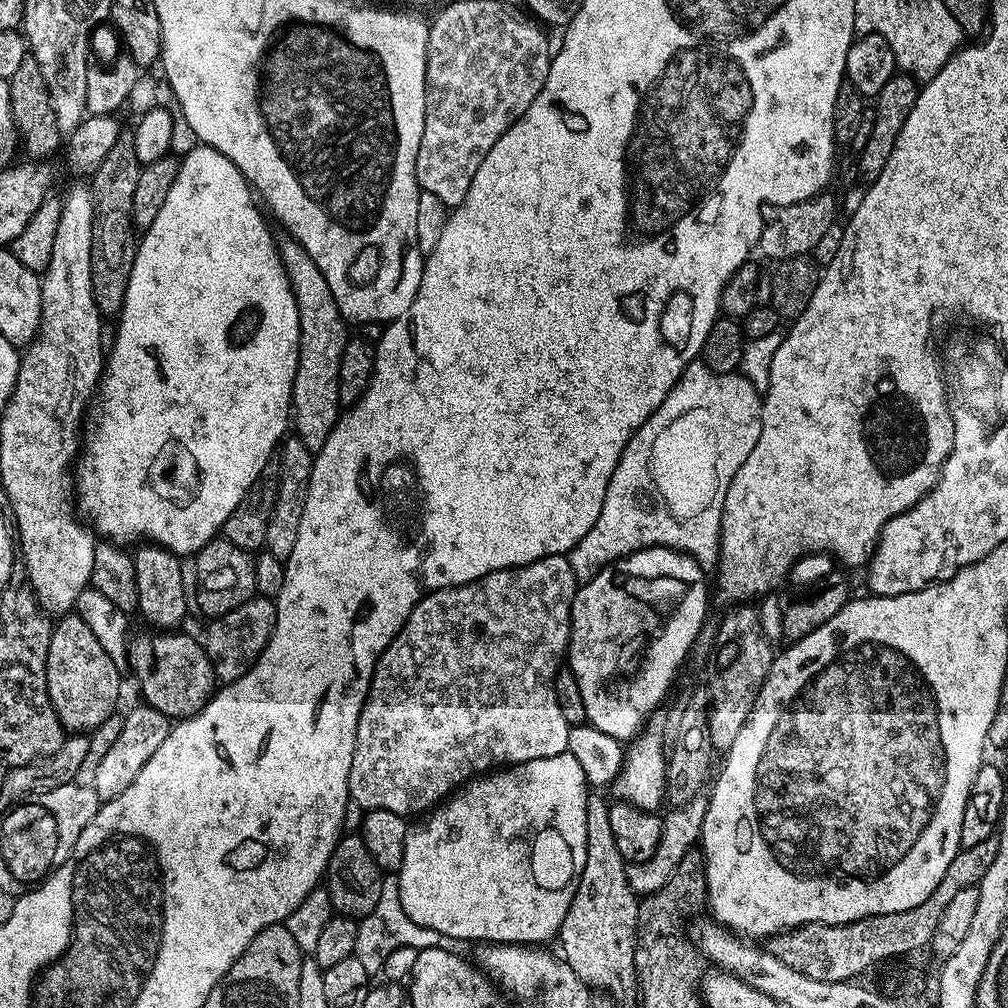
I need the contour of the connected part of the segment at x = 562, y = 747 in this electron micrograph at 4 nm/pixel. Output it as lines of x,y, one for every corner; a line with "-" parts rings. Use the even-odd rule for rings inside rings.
567,555
547,556
521,568
498,570
469,584
457,588
439,588
436,592
430,592
422,597
414,606
410,618
406,618
402,630
376,661
372,685
362,706
362,714
358,718
354,758
350,762
348,794
351,803
357,804
361,810
381,808
408,818
411,817
411,812
427,813
449,794
455,793
469,780
481,774
491,773
501,766
530,762
534,758
554,758
554,754
567,752
570,726
566,718
562,718
562,710
558,707
554,682
568,651
568,640
572,637
572,603
576,597
577,587
578,581

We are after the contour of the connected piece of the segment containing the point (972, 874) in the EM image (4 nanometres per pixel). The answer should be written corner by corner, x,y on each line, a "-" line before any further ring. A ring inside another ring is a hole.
996,837
986,838
986,842
978,842
978,846
957,852
946,874
942,874
942,882
938,882
938,886
929,891
926,902
910,910
867,916
849,924
801,924
798,928
779,933
778,938
771,941
771,951
782,962
798,968
804,975
821,977
834,983
855,981
871,964
879,960
888,960
891,956
908,956
919,948
927,949
946,906
962,890
977,887
982,874
990,870
997,855

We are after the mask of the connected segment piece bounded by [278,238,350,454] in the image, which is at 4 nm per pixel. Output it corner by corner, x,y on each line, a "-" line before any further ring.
284,238
279,241
278,247
290,290
294,290
300,327
300,349
290,412
294,417
295,435
315,454
325,451
326,438
330,438
330,430
334,430
336,421
342,415
338,370
342,366
342,350
346,350
350,339
350,324
338,310
334,294
330,294
330,286
326,286
326,278
322,278
322,270
314,266
314,258
306,254
303,246
296,240

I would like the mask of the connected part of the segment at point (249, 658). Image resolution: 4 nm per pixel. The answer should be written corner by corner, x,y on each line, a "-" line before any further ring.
252,597
239,604
234,610
215,617
202,636
204,652
210,658
217,679
224,684
232,684
246,674
256,663
276,625
275,601
269,597

